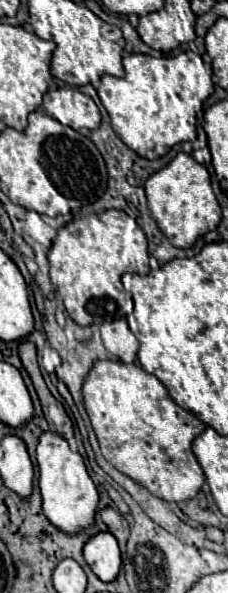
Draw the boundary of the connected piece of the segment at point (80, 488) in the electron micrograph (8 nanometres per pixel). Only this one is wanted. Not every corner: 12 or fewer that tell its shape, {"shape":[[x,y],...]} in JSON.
{"shape":[[59,433],[37,445],[45,517],[65,533],[93,523],[85,461]]}

